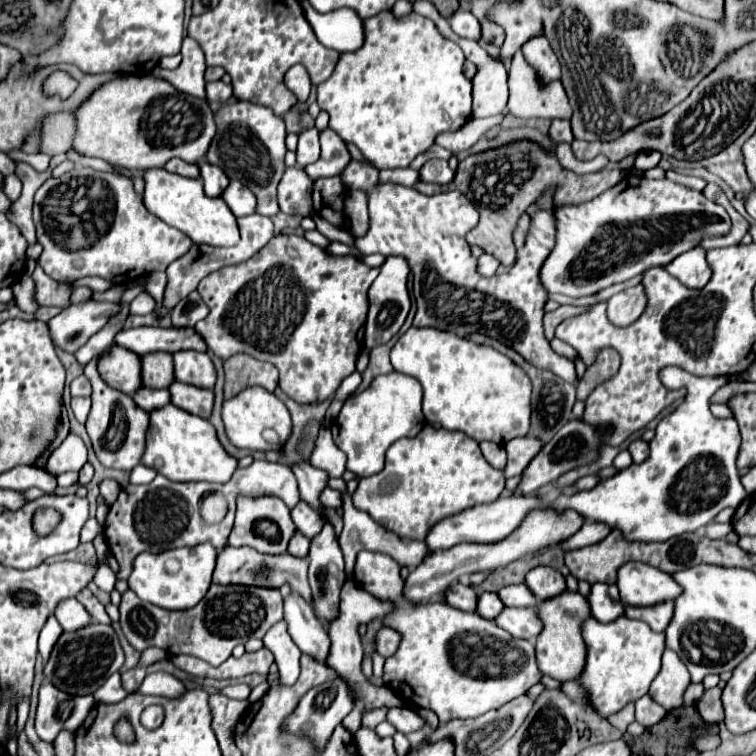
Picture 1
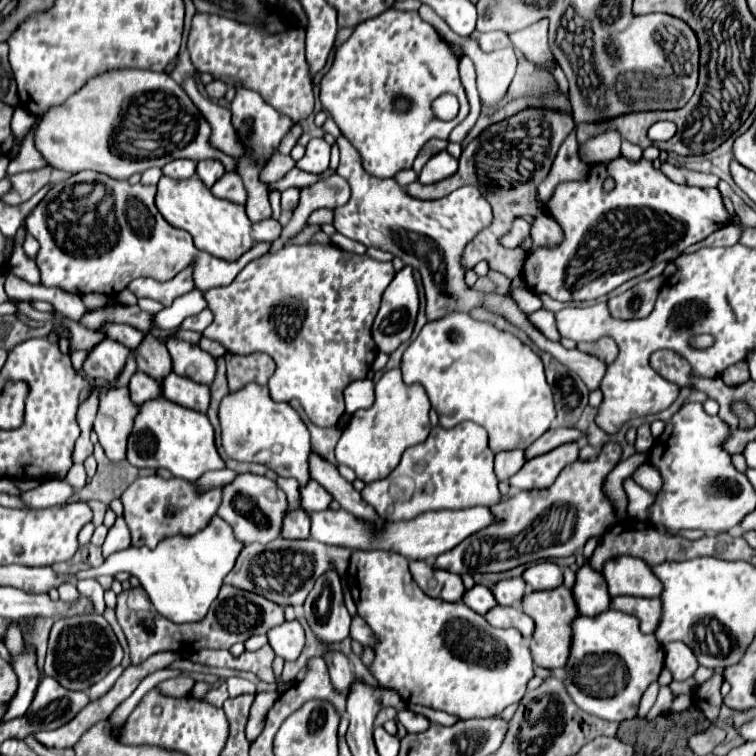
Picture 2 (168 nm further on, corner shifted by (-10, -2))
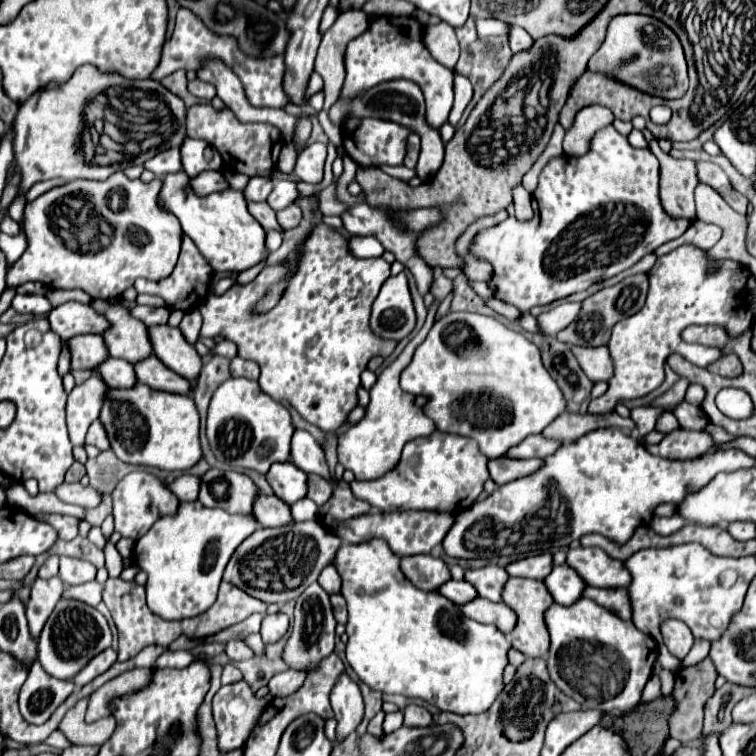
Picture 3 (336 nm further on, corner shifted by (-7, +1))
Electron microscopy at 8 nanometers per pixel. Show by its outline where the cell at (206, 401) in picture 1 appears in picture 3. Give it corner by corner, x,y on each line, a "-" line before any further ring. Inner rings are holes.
149,356
145,362
135,364
137,380
153,390
163,390
171,394
189,394
191,382
171,372
157,356

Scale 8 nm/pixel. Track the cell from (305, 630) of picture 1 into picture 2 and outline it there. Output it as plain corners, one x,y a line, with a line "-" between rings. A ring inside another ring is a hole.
326,653
324,659
328,663
334,689
338,693
348,695
350,693
350,687
354,683
354,673
352,673
352,665
350,665
348,657
344,653

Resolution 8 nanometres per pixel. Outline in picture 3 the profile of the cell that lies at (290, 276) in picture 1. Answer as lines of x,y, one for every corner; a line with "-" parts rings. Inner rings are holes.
317,224
313,228
303,246
299,246
299,252
301,256
293,270
287,270
289,264
281,260
273,266
265,266
261,274
249,284
235,282
221,296
207,296
199,306
203,314
201,336
221,336
231,340
237,346
237,354
241,358
259,362
259,386
265,394
269,394
277,402
285,398
309,424
321,428
323,432
337,432
337,428
341,428
341,424
345,422
347,414
357,406
359,376
367,368
367,362
373,356
387,356
387,352
393,352
395,348
395,342
381,342
369,330
371,304
377,298
381,284
389,278
391,264
383,258
355,258
347,248
347,240
325,224
-
281,280
289,282
285,282
287,286
277,306
263,314
253,312
253,308
265,298
267,290

